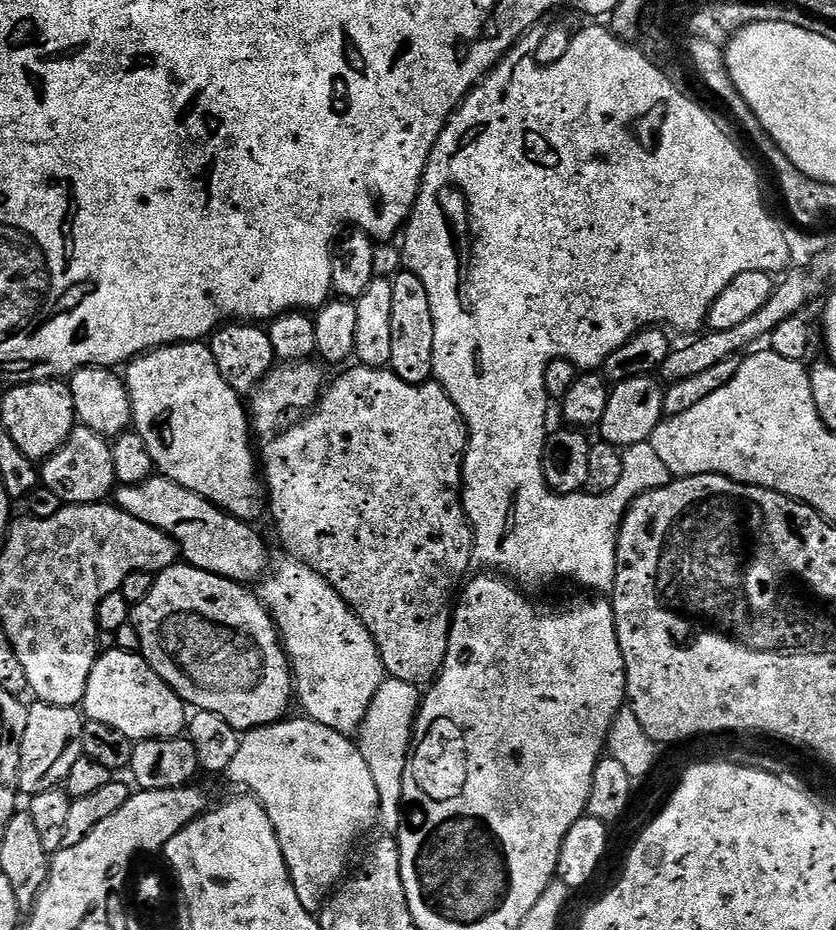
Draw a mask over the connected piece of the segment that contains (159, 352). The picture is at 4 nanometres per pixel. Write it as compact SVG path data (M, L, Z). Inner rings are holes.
M204 342L166 344L135 357L126 371L132 424L142 442L146 442L146 450L150 450L155 471L169 476L178 482L178 486L186 486L186 490L194 490L194 494L217 504L230 516L256 522L263 512L265 515L266 488L258 475L257 453L256 456L252 453L254 432L250 427L250 416L242 397L226 386L226 378L222 378L218 362L214 362L211 347Z

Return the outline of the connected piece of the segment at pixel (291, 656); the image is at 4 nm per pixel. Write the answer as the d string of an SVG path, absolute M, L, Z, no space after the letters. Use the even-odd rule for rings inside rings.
M295 558L275 561L274 567L259 581L258 595L260 601L268 608L276 629L280 632L280 639L284 642L284 653L288 656L288 663L292 665L292 679L294 681L294 696L298 701L305 717L322 726L330 726L338 734L352 738L357 735L370 710L370 702L374 702L374 694L384 685L386 673L384 663L378 654L378 646L362 626L358 614L348 603L318 574L309 564Z

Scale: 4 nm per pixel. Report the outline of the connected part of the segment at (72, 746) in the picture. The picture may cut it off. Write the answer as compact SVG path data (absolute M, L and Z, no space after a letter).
M39 702L33 705L28 708L18 766L18 786L20 792L28 798L46 794L46 790L54 790L63 785L74 762L84 756L82 730L86 723L79 707L50 706Z

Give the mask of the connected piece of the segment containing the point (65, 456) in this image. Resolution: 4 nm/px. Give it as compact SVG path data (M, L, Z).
M77 426L70 438L39 469L43 487L58 494L61 505L103 504L115 493L118 485L114 474L114 454L109 437Z

